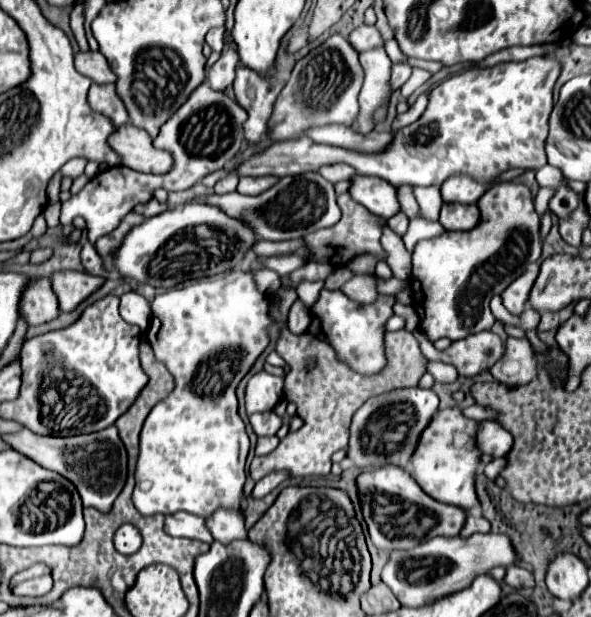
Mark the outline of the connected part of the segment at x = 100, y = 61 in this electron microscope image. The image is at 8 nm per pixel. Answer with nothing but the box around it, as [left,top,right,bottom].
[75,51,117,85]

